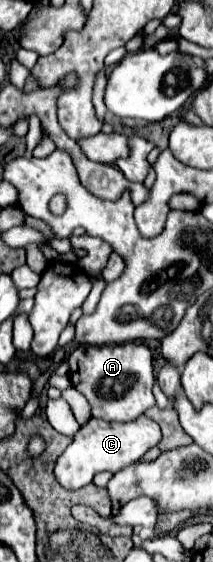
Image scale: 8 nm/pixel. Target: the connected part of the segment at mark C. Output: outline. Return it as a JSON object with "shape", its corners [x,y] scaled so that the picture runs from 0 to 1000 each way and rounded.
{"shape":[[[648,740],[620,751],[479,751],[460,744],[423,744],[347,776],[347,786],[263,822],[263,851],[300,868],[376,868],[432,858],[451,840],[507,836],[545,840],[563,829],[601,829],[601,822],[657,819],[714,794],[751,786],[751,758],[685,740]]]}

